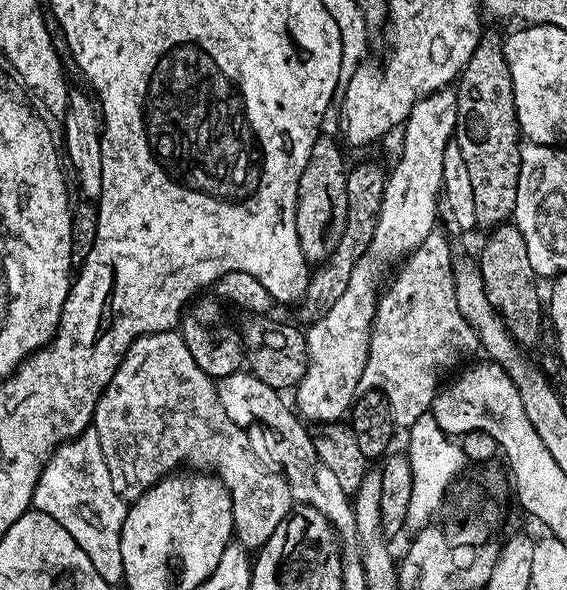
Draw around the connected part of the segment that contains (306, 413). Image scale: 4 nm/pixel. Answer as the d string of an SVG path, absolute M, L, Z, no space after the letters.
M446 88L444 90L439 90L417 102L416 106L410 112L410 116L406 120L403 131L405 134L403 136L403 150L401 156L392 170L388 173L386 177L384 194L383 194L383 204L382 210L379 212L378 224L375 227L375 234L371 239L370 247L367 248L362 254L362 258L355 264L354 271L351 272L351 278L347 283L347 288L344 289L343 296L340 296L339 300L332 305L331 310L327 312L318 322L312 323L308 327L307 333L305 334L305 343L307 344L307 352L309 353L309 363L305 369L305 375L301 383L295 388L295 395L297 394L297 406L295 402L295 410L298 415L306 423L312 424L312 422L321 422L320 424L328 424L331 422L340 422L350 413L351 407L359 393L359 385L361 383L361 376L363 374L363 368L367 362L367 352L369 351L369 337L371 336L371 328L373 327L373 317L377 311L377 299L379 297L379 285L377 282L384 283L386 281L387 275L400 263L402 260L409 257L413 253L415 248L419 248L419 244L423 244L423 240L427 240L427 236L434 233L435 227L433 226L437 222L437 202L439 206L439 201L442 193L442 178L443 178L443 155L446 152L448 146L451 145L452 138L456 133L457 129L457 118L458 118L458 106L457 106L457 94L454 89Z

